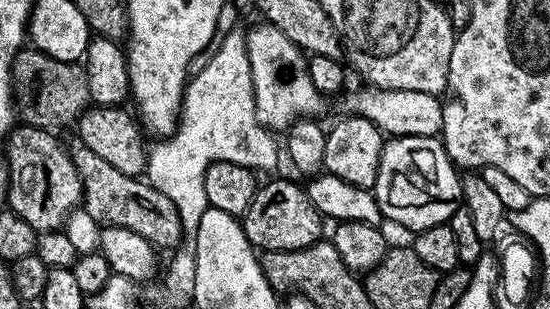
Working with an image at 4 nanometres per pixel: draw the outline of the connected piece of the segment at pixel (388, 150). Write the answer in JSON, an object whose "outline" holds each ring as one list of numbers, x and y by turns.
{"outline":[[395,136,382,145,380,170,372,191,387,221,391,220,402,228,411,228,411,233,417,234,425,228,449,222,452,214,459,211,462,181,459,169,448,158,446,147,438,136]]}

